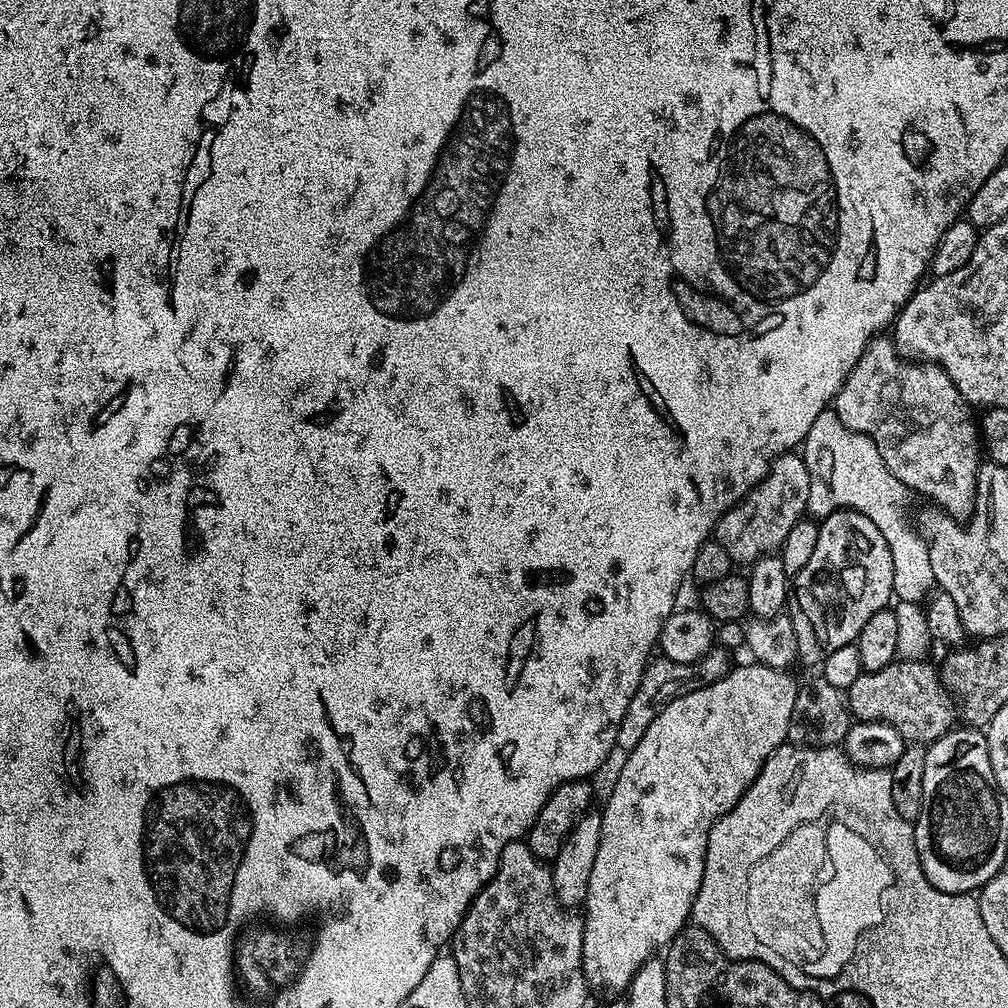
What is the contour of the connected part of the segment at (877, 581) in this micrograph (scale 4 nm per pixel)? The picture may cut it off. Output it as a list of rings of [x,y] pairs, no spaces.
[[[841,510],[831,512],[819,521],[818,546],[814,546],[814,554],[806,566],[794,577],[794,596],[800,600],[812,600],[816,607],[816,628],[824,635],[825,649],[832,649],[837,644],[855,642],[862,626],[878,610],[889,607],[888,599],[894,595],[894,562],[890,558],[890,550],[886,546],[886,538],[874,522],[861,512]]]

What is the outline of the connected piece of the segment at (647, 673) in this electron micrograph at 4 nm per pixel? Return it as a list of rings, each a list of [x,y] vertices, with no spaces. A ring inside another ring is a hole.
[[[716,646],[711,652],[689,664],[663,658],[653,659],[644,669],[638,688],[634,690],[634,698],[630,698],[630,706],[626,706],[626,714],[622,714],[616,748],[624,754],[634,750],[638,742],[642,742],[642,734],[646,734],[650,722],[654,722],[654,718],[668,703],[702,686],[710,686],[718,682],[718,678],[722,678],[733,667],[734,661],[731,658],[733,657],[727,649]]]

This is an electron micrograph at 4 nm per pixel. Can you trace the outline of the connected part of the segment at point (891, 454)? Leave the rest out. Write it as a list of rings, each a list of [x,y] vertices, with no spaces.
[[[881,334],[876,339],[871,340],[868,344],[868,349],[862,354],[862,358],[858,358],[854,370],[850,370],[850,374],[846,378],[842,390],[838,390],[834,401],[836,417],[850,430],[854,430],[858,434],[868,436],[872,439],[874,446],[878,446],[878,454],[882,454],[882,462],[886,462],[886,470],[890,470],[890,474],[894,478],[898,478],[898,482],[902,482],[905,488],[911,490],[913,493],[921,492],[922,495],[929,496],[932,499],[929,501],[935,507],[944,509],[953,520],[967,522],[971,520],[972,514],[976,510],[976,476],[980,472],[982,463],[981,437],[978,435],[977,421],[974,418],[972,421],[973,409],[970,407],[968,400],[962,398],[958,386],[954,386],[952,379],[941,368],[936,364],[917,362],[911,358],[901,356],[895,343],[889,337],[887,340],[886,337],[887,335]]]

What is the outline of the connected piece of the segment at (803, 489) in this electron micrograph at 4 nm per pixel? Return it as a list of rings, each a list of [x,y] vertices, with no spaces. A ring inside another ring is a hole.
[[[799,451],[783,452],[772,465],[768,472],[757,484],[743,496],[733,508],[727,508],[722,518],[716,524],[714,539],[716,543],[730,554],[730,558],[737,564],[750,566],[758,558],[779,553],[786,542],[786,534],[790,534],[791,527],[795,526],[808,510],[810,498],[810,470],[806,470],[806,462]]]

